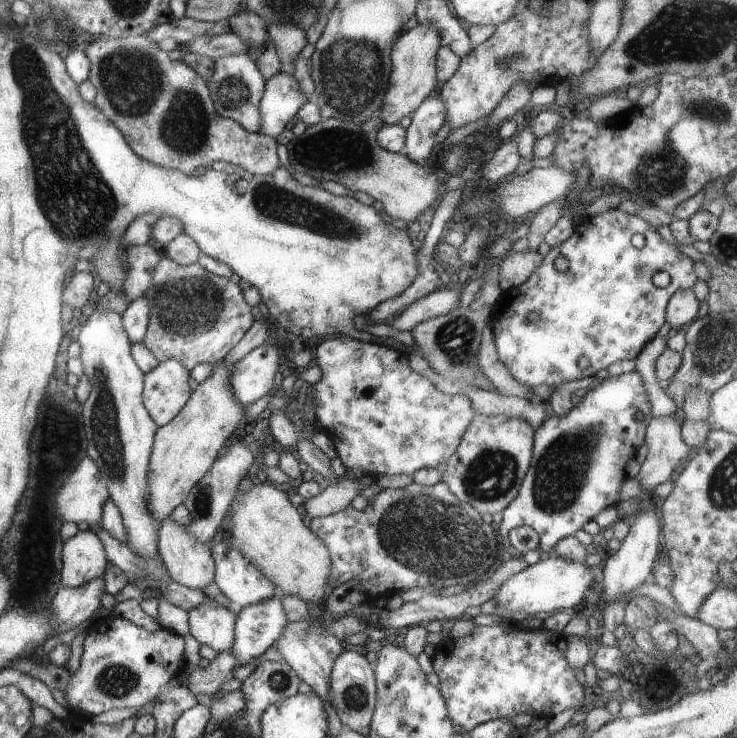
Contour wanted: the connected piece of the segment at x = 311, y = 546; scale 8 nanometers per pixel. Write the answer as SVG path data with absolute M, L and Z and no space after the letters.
M268 481L262 484L255 482L244 494L238 490L228 508L228 512L231 512L231 530L227 536L231 538L231 547L237 547L251 565L257 568L269 582L277 586L279 594L296 596L309 610L315 610L330 594L327 584L330 554L321 540L311 532L307 520L297 513L295 503L286 493L269 485Z

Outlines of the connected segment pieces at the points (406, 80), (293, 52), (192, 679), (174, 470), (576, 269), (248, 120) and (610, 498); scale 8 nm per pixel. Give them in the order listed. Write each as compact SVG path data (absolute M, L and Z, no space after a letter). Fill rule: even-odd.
M419 23L401 32L390 49L389 84L382 105L378 110L382 125L397 125L404 116L410 115L435 89L436 52L441 46L440 36L432 23Z
M267 23L266 33L271 42L278 59L280 60L280 71L293 75L294 68L292 62L305 46L306 31L293 23Z
M231 649L219 651L204 668L189 671L185 687L192 695L215 693L226 680L233 678L233 670L239 664Z
M219 363L215 364L211 373L203 381L199 382L196 388L190 392L187 402L179 409L179 412L167 424L157 427L154 432L151 454L149 455L147 465L148 478L148 497L146 507L149 514L161 522L164 518L170 516L170 512L184 502L187 493L193 485L205 474L205 471L213 464L217 458L219 448L244 422L243 406L234 396L228 383L234 364Z
M617 208L607 209L600 213L595 213L594 215L584 216L583 220L576 224L573 227L573 232L571 236L564 240L561 244L551 247L547 254L542 257L541 264L531 273L531 276L525 282L522 282L519 286L515 288L510 288L505 292L502 292L498 297L498 300L495 304L495 309L491 314L491 330L493 333L494 343L496 346L496 351L499 357L499 360L508 368L509 374L521 384L528 385L529 387L537 385L547 385L550 387L556 387L557 385L563 384L570 380L577 380L585 376L592 376L598 370L602 368L607 368L609 364L621 360L623 358L633 359L639 354L639 351L647 342L655 337L656 332L659 330L660 326L666 320L664 315L664 310L669 300L669 297L677 289L687 289L693 286L693 283L696 280L695 272L691 267L694 261L692 261L688 256L681 254L675 247L668 244L661 236L657 233L657 229L649 225L643 219L635 217L634 215L629 215L623 213ZM633 234L641 234L643 236L643 246L641 248L635 248L631 246L631 236ZM563 256L568 260L568 269L565 272L557 272L553 268L553 260L558 257ZM665 270L670 276L670 281L664 288L655 287L651 283L651 276L655 272ZM529 312L537 312L538 317L535 322L530 322L527 319L527 314ZM580 356L585 356L588 360L588 366L581 370L577 367L577 359Z
M247 54L225 55L215 59L213 74L206 81L215 112L224 119L234 120L250 133L257 133L260 127L258 104L263 96L264 82Z
M634 370L604 378L599 385L587 390L581 402L572 406L567 414L560 417L549 414L534 429L530 465L517 494L501 511L502 518L496 531L500 552L507 551L511 556L517 556L516 559L522 558L518 551L511 547L507 532L518 525L526 524L538 534L536 550L542 556L552 554L553 545L557 540L573 535L606 506L615 506L621 483L628 478L624 471L627 461L633 458L635 450L644 444L644 430L649 413L649 398L639 373Z

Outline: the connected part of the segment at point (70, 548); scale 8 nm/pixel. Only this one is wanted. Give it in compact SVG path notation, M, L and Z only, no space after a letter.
M90 529L77 531L63 543L60 581L63 587L76 587L103 576L108 560L102 542Z

